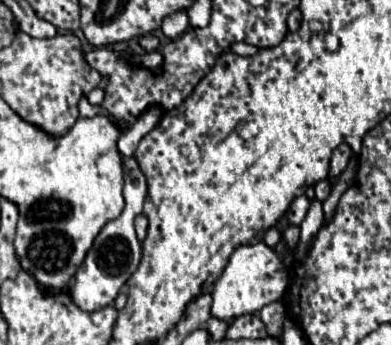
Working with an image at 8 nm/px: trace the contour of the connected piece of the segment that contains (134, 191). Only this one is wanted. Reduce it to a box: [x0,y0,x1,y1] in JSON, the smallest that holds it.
[71,171,147,311]

